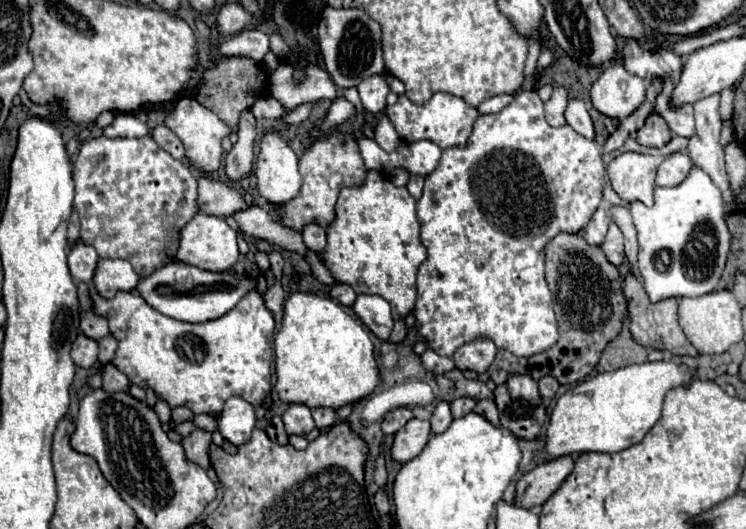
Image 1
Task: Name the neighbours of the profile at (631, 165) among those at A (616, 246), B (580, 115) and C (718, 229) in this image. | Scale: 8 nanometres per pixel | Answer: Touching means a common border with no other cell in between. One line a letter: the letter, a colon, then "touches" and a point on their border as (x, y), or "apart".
A: apart
B: apart
C: touches (652, 198)

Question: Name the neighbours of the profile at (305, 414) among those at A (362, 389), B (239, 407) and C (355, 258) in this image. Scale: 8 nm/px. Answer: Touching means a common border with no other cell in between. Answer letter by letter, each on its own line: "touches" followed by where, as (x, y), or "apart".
A: touches (302, 403)
B: apart
C: apart

